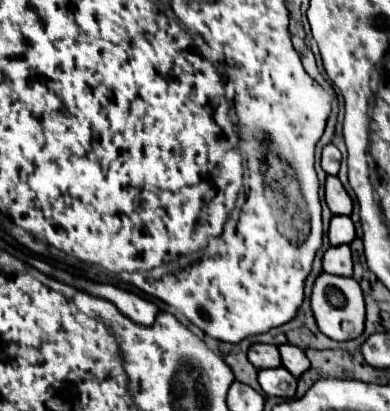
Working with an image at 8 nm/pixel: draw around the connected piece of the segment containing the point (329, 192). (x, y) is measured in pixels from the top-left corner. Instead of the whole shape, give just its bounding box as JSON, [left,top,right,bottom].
[326,176,352,216]

